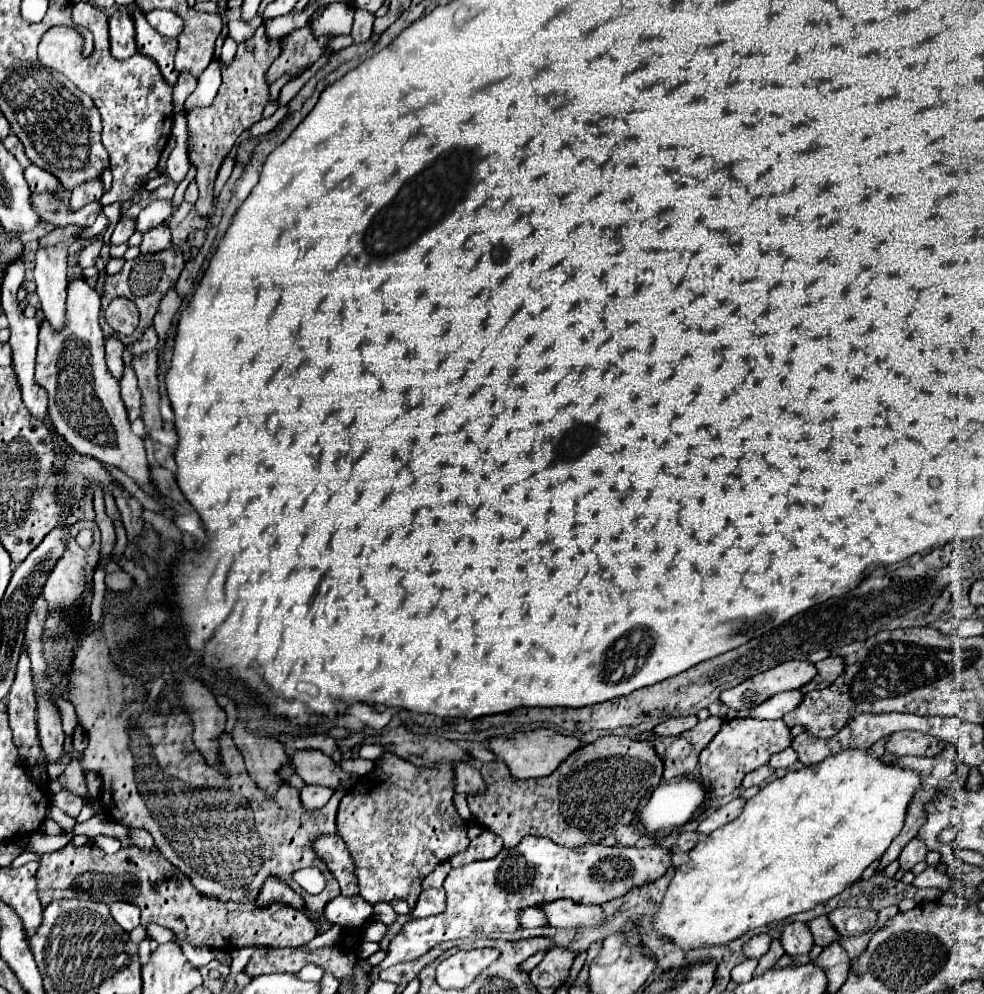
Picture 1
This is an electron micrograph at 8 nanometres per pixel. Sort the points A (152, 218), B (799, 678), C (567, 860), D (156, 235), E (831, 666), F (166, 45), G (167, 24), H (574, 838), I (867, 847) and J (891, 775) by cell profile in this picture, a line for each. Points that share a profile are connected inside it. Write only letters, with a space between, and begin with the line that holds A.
A
B
C
D
E
F
G
H
I J

